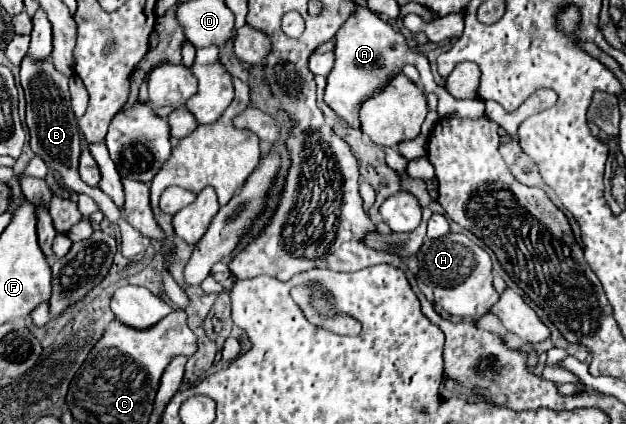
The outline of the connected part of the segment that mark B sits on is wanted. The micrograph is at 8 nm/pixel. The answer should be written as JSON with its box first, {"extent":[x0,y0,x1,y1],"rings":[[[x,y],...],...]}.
{"extent":[21,56,151,258],"rings":[[[27,56],[21,62],[21,86],[23,86],[25,98],[27,98],[27,128],[29,128],[29,144],[31,144],[31,150],[37,156],[41,156],[51,170],[55,170],[55,172],[61,174],[63,184],[71,192],[91,196],[97,202],[99,210],[105,214],[105,218],[109,222],[113,222],[113,224],[119,226],[119,230],[121,230],[121,250],[123,250],[123,256],[131,258],[131,256],[143,252],[151,244],[151,240],[145,240],[141,232],[137,232],[133,226],[129,226],[123,220],[123,216],[117,210],[115,202],[105,192],[101,192],[99,188],[91,188],[89,184],[85,184],[79,178],[77,164],[79,164],[79,152],[81,152],[81,146],[79,146],[81,132],[77,128],[73,110],[71,110],[71,104],[69,104],[69,78],[65,74],[61,74],[53,66],[53,62],[43,62],[43,66],[33,66],[33,64],[29,64],[29,56]]]}

